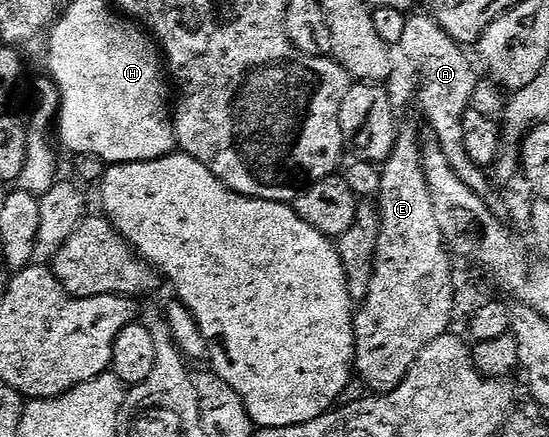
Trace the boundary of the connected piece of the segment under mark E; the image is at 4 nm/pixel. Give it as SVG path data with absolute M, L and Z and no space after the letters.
M397 130L390 154L381 162L380 170L374 270L366 298L354 315L353 372L374 395L395 389L404 375L408 375L412 363L416 363L420 351L432 339L448 332L456 288L450 270L452 254L436 223L432 195L424 179L419 130Z

